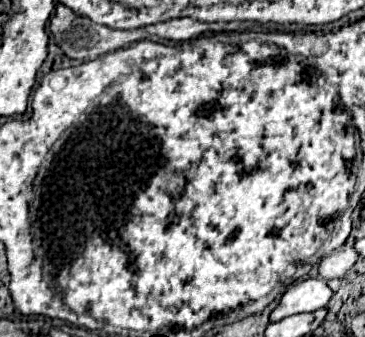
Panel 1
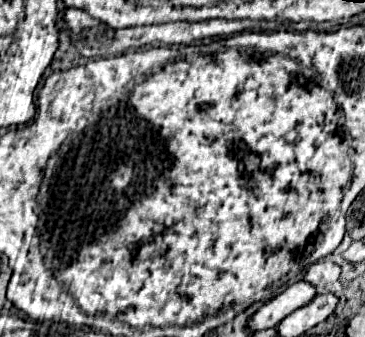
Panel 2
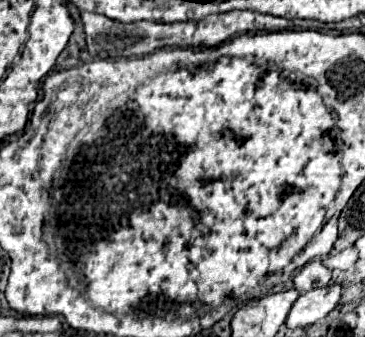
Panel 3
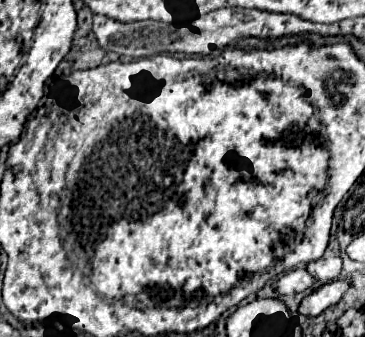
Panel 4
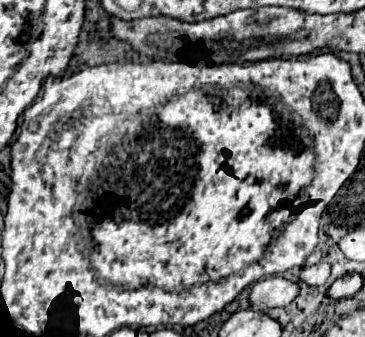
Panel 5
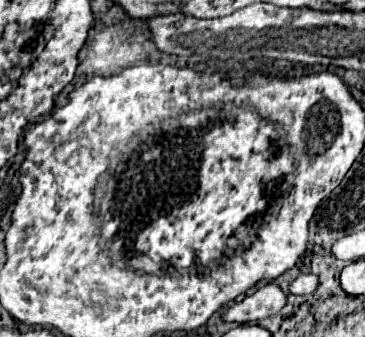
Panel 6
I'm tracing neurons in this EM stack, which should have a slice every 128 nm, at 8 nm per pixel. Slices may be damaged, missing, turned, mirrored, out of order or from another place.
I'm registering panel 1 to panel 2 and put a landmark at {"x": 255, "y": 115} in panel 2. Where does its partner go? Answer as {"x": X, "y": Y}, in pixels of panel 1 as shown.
{"x": 255, "y": 115}

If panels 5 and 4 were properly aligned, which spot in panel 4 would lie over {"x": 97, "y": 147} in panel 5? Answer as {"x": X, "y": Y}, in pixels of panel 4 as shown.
{"x": 96, "y": 149}

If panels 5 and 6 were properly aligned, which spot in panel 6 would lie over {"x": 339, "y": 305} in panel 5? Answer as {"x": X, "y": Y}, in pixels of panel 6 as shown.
{"x": 339, "y": 303}

